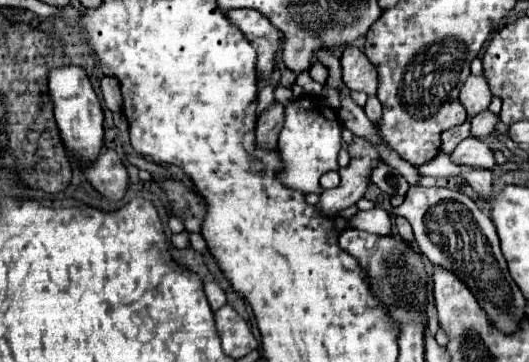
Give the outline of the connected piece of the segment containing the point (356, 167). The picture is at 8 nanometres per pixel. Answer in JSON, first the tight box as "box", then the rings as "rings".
{"box":[317,137,379,217],"rings":[[[355,137],[355,141],[349,145],[351,163],[345,169],[339,169],[341,183],[335,189],[323,191],[317,203],[317,209],[325,217],[337,217],[343,209],[349,209],[357,205],[357,201],[363,197],[367,189],[367,179],[371,175],[371,169],[375,167],[375,161],[379,161],[379,155],[363,137]]]}

